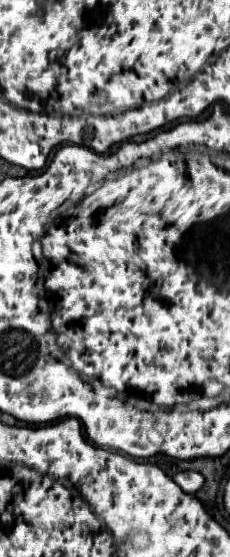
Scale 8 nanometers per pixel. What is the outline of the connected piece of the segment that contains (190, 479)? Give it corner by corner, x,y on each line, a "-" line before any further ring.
178,472
174,476
174,482
188,494
198,492
204,486
204,476
200,472

